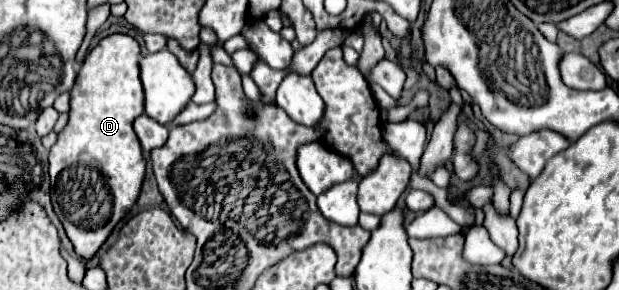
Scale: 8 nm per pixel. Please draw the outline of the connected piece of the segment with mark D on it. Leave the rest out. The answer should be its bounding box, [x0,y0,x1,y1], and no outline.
[49,34,145,258]

